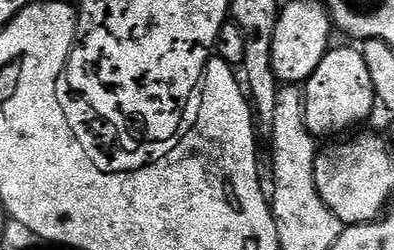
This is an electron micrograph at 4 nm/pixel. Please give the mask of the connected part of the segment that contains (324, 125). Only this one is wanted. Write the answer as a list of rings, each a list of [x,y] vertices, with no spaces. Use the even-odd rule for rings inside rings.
[[[356,45],[333,46],[322,57],[318,69],[303,84],[304,116],[310,133],[317,137],[351,132],[372,110],[377,110],[374,81],[370,81],[370,69],[366,69],[366,57]]]

